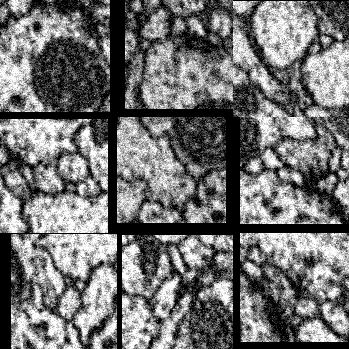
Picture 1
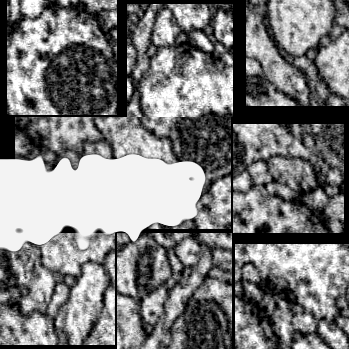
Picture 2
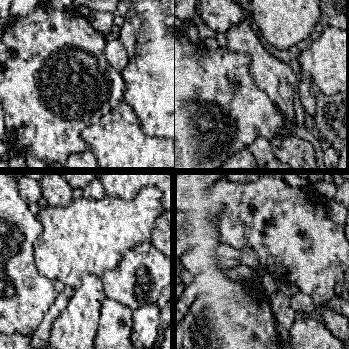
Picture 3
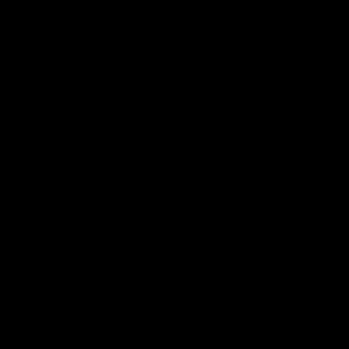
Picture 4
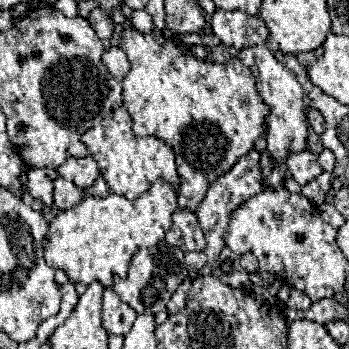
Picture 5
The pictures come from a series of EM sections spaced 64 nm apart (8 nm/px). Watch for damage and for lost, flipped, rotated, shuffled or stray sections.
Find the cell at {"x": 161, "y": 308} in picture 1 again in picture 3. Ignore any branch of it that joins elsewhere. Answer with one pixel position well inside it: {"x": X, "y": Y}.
{"x": 144, "y": 335}

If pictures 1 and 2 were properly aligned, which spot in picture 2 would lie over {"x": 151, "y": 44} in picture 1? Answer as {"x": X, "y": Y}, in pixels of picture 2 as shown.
{"x": 153, "y": 55}

